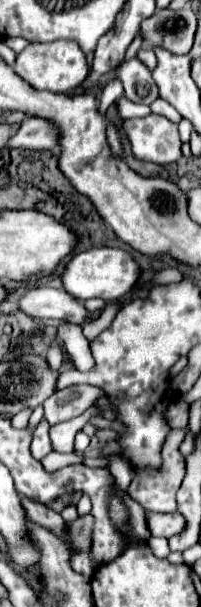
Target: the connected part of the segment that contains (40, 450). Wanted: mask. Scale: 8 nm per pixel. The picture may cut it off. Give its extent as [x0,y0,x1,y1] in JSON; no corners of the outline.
[32,419,54,461]

